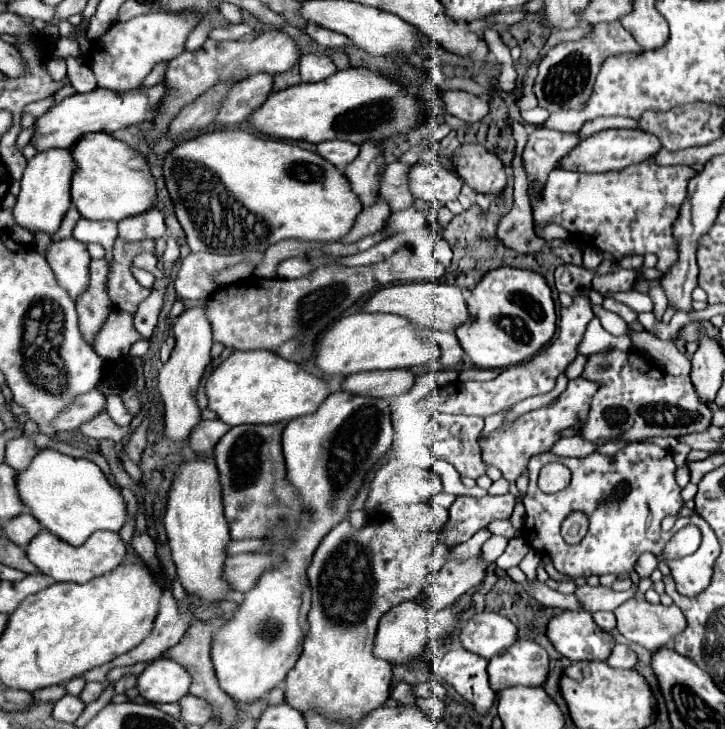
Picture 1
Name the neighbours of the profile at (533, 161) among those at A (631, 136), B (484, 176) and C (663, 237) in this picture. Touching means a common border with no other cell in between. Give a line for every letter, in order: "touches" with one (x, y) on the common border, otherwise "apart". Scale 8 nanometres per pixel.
A: touches (567, 154)
B: apart
C: touches (546, 177)

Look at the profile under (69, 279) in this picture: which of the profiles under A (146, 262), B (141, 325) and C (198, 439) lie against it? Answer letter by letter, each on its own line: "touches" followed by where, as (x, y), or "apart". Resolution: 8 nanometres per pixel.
A: apart
B: apart
C: apart

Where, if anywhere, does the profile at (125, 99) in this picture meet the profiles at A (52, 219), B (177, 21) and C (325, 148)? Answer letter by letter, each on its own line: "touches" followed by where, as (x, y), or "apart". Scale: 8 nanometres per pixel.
A: touches (53, 147)
B: touches (118, 91)
C: apart

